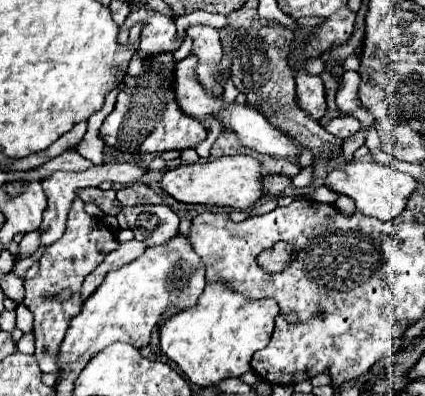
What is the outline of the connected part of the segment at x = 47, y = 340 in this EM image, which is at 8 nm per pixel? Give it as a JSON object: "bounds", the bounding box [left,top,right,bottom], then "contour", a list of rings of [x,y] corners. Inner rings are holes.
{"bounds":[24,197,120,375],"contour":[[[76,197],[76,201],[72,201],[72,209],[68,213],[68,227],[66,227],[64,237],[44,251],[44,255],[40,257],[40,269],[38,269],[36,277],[24,281],[24,287],[26,287],[24,305],[34,315],[34,325],[32,325],[32,335],[36,341],[34,357],[38,361],[40,371],[60,375],[60,369],[56,365],[58,349],[64,339],[64,333],[68,331],[72,317],[76,317],[76,313],[80,313],[80,309],[82,309],[82,299],[80,299],[82,281],[88,273],[92,273],[96,269],[96,265],[100,265],[100,261],[104,261],[104,257],[108,253],[112,253],[112,249],[116,249],[116,245],[120,245],[116,233],[104,223],[104,219],[90,217],[84,211],[82,199]],[[64,289],[72,291],[72,297],[68,301],[56,301],[56,299],[46,297],[46,295],[62,293]]]}

